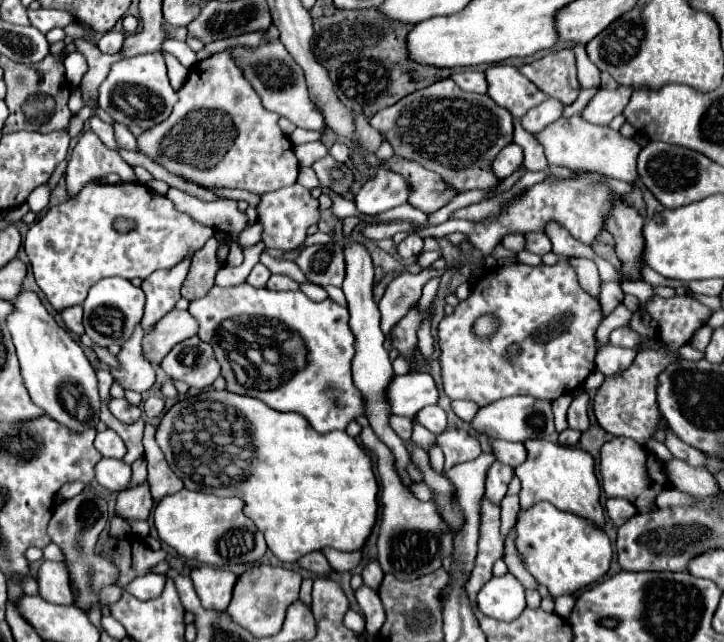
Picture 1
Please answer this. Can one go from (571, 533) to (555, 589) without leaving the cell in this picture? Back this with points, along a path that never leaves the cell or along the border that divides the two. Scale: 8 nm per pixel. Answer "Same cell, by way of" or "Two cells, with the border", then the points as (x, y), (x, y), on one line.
Same cell, by way of (563, 543), (554, 574)

